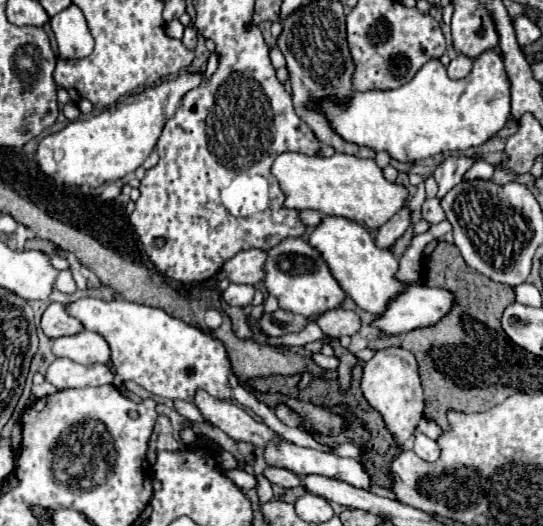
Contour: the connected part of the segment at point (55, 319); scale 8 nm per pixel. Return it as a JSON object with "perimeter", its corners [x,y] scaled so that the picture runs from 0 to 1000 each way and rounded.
{"perimeter":[[[96,574],[77,601],[77,627],[92,643],[110,643],[110,639],[136,639],[151,631],[155,620],[147,616],[147,608],[140,608],[122,593],[118,578]]]}

